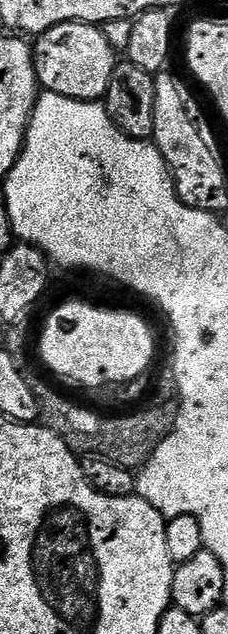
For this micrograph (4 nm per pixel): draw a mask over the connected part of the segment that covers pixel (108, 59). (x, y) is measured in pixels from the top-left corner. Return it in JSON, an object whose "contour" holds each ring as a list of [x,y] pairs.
{"contour":[[[72,21],[59,23],[36,38],[33,62],[38,86],[44,92],[67,95],[67,99],[101,101],[107,87],[111,87],[111,75],[119,63],[119,57],[113,52],[111,43],[107,43],[104,28],[85,21]]]}

